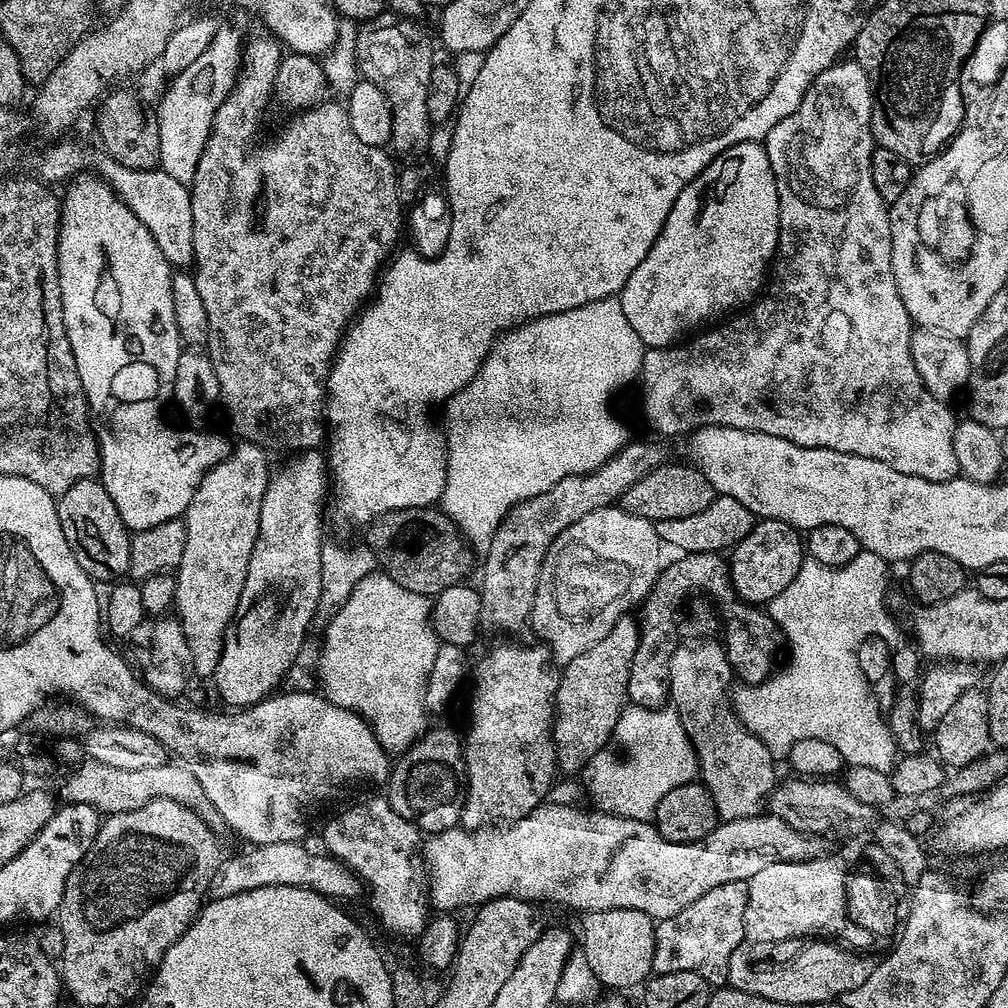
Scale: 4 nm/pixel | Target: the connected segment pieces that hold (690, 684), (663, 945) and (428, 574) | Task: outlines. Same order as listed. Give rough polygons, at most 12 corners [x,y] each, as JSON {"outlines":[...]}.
{"outlines":[[[725,645],[673,650],[668,695],[721,821],[765,811],[772,752],[728,699]],[[748,883],[714,886],[655,925],[653,973],[727,985]],[[436,506],[390,510],[366,546],[398,586],[435,598],[473,549]]]}

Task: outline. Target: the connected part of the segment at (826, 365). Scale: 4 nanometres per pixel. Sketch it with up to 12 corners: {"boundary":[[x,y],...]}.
{"boundary":[[872,84],[762,143],[780,241],[729,324],[648,348],[640,412],[957,479],[910,354]]}

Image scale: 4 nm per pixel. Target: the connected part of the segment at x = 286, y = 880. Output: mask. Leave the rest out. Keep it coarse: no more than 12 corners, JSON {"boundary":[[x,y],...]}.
{"boundary":[[303,843],[257,844],[223,861],[210,889],[230,898],[275,884],[336,902],[362,881]]}

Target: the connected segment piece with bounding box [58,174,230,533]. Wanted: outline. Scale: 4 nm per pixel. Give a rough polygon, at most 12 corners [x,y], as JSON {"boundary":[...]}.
{"boundary":[[99,175],[62,192],[70,350],[98,479],[179,520],[227,439],[168,424],[173,265]]}

